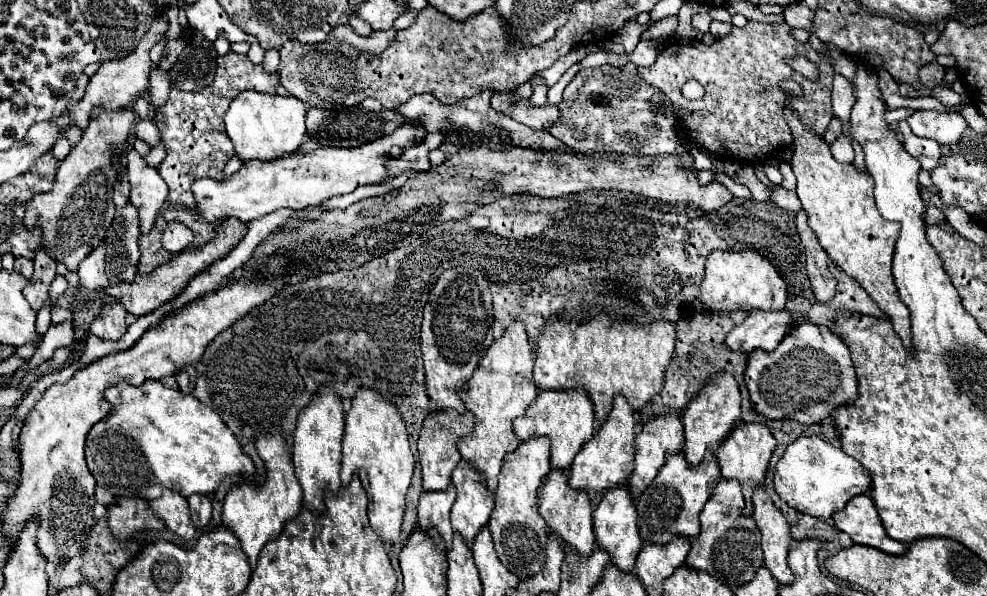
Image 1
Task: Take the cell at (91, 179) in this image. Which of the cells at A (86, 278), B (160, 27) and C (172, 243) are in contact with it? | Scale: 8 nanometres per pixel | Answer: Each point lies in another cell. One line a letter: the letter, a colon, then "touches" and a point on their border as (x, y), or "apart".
A: touches (87, 256)
B: touches (105, 109)
C: apart

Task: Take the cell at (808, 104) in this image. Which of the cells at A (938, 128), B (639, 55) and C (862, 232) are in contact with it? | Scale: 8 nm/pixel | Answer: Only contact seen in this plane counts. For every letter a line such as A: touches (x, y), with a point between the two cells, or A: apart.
A: apart
B: touches (656, 56)
C: touches (799, 121)

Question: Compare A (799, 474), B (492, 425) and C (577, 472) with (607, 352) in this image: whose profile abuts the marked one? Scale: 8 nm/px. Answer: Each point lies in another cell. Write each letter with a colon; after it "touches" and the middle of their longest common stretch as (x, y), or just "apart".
A: apart
B: touches (532, 372)
C: touches (611, 406)

